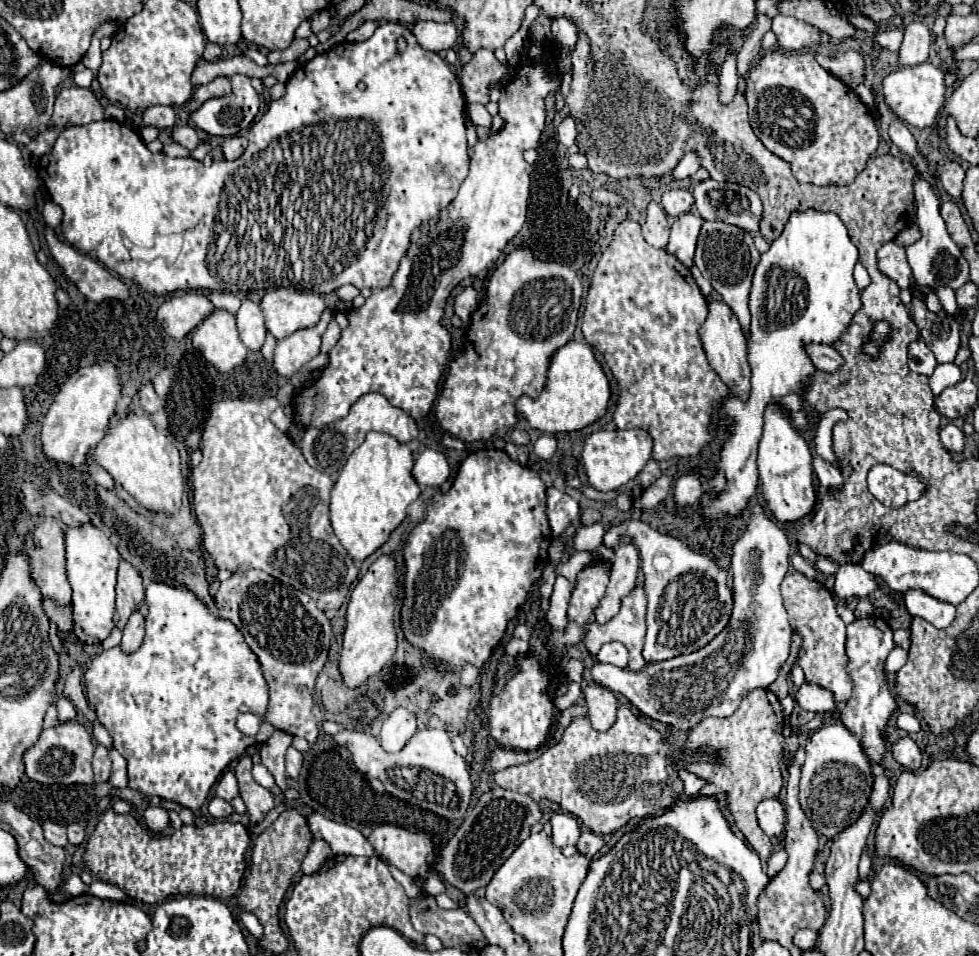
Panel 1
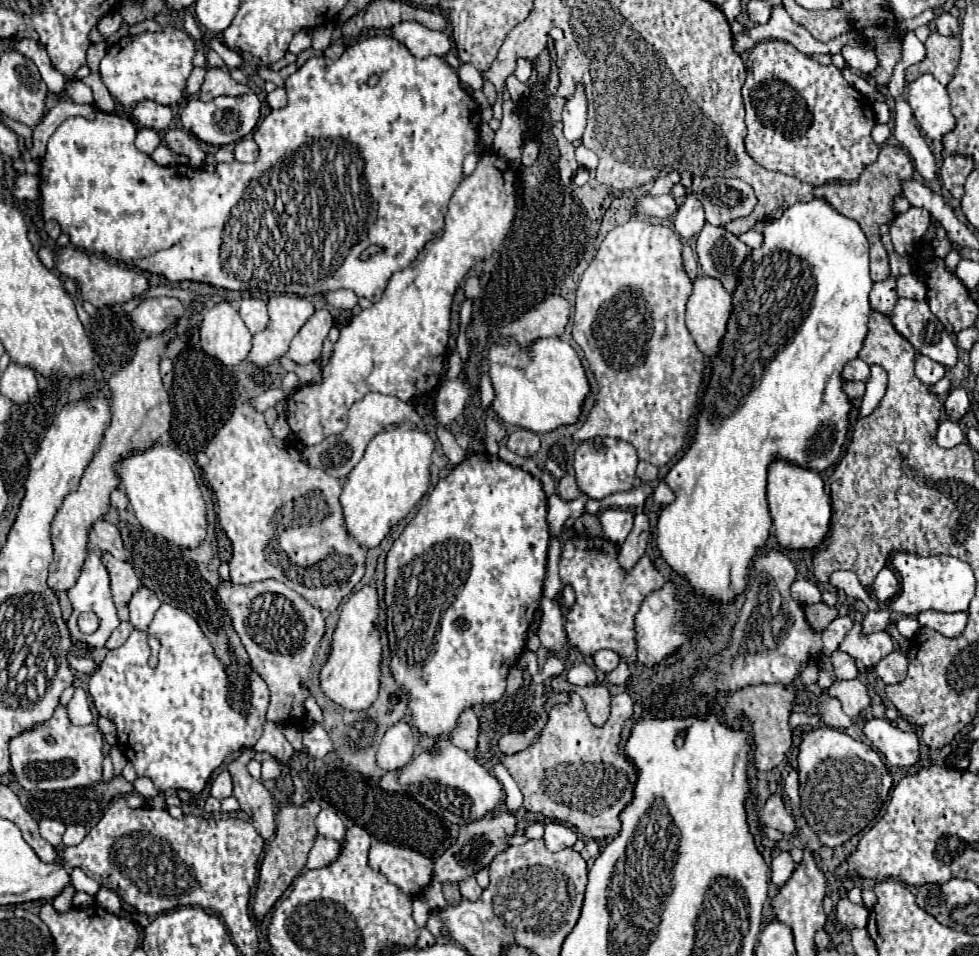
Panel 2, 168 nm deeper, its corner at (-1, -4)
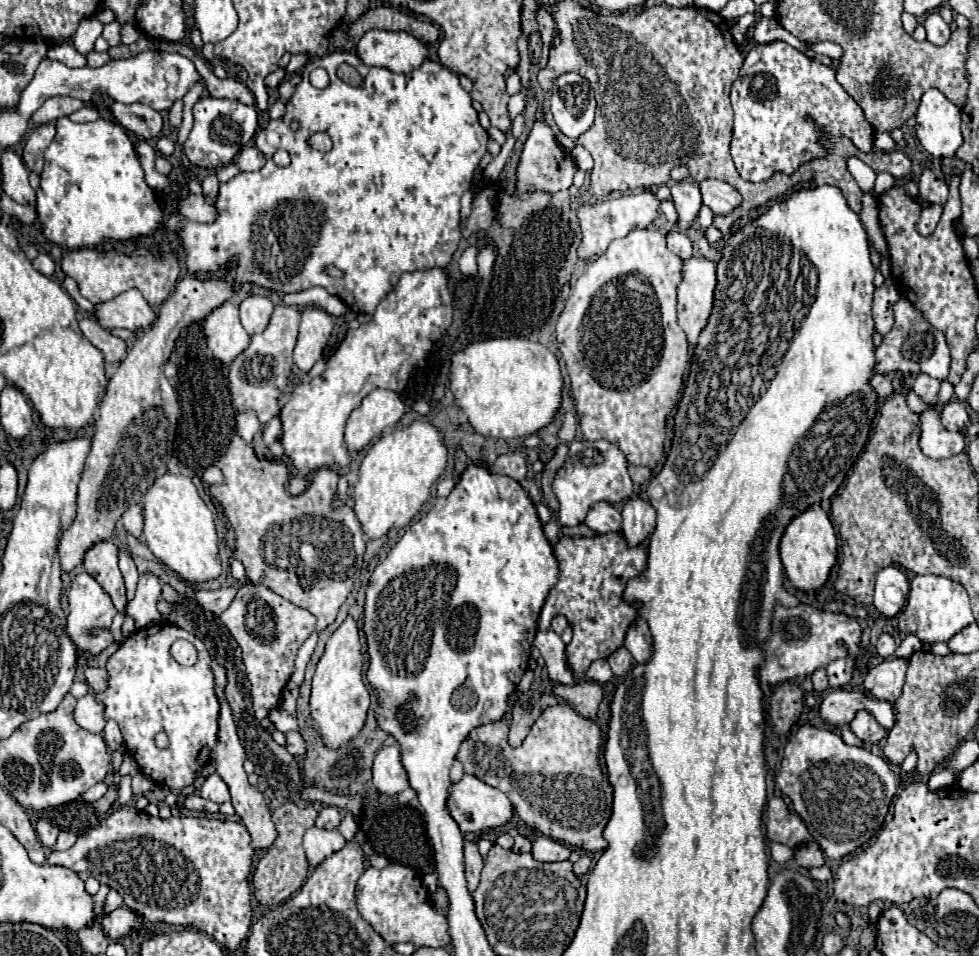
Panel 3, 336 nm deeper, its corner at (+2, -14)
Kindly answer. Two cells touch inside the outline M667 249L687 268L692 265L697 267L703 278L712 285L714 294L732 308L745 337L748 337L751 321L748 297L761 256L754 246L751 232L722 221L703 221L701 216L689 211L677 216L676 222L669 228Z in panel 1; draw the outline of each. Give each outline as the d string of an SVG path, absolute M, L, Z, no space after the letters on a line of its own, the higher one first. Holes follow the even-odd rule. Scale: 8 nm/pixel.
M689 211L677 216L676 222L669 228L667 249L687 268L694 265L695 248L702 224L701 216Z
M703 221L697 238L694 265L702 273L703 278L710 282L714 294L719 295L720 299L732 308L745 337L749 335L751 321L748 297L760 256L761 253L754 246L751 232L722 221Z

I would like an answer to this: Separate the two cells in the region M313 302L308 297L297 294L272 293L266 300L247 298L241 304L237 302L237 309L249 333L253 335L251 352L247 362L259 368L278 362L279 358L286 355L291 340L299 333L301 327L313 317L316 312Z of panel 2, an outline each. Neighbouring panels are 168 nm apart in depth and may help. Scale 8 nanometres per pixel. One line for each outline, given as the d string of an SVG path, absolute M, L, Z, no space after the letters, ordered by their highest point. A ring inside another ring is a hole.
M272 293L267 296L266 300L269 321L265 330L253 335L251 352L249 352L247 359L249 364L256 365L259 368L272 365L272 363L278 362L281 356L286 355L291 340L316 312L310 298L301 297L297 294Z
M247 298L241 304L237 302L237 309L251 335L258 334L267 327L269 316L267 300Z

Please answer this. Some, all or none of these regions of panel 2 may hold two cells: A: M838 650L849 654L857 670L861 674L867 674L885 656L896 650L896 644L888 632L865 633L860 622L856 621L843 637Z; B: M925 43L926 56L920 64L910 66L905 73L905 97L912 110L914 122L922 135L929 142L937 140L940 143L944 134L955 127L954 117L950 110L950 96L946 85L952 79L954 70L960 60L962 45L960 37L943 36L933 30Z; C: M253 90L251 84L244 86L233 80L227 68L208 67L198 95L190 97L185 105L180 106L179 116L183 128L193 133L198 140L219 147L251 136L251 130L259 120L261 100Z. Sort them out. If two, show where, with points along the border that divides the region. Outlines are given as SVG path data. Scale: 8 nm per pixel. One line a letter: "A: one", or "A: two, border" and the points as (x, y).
A: one
B: two, border (906, 83), (923, 73), (930, 72), (945, 85)
C: two, border (253, 91), (240, 95), (218, 95), (203, 102), (196, 97)

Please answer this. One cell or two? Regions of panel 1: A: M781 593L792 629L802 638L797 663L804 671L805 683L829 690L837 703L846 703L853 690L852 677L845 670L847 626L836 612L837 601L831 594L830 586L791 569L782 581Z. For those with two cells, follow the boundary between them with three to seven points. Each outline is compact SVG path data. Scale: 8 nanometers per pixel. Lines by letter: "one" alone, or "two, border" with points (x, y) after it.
A: one

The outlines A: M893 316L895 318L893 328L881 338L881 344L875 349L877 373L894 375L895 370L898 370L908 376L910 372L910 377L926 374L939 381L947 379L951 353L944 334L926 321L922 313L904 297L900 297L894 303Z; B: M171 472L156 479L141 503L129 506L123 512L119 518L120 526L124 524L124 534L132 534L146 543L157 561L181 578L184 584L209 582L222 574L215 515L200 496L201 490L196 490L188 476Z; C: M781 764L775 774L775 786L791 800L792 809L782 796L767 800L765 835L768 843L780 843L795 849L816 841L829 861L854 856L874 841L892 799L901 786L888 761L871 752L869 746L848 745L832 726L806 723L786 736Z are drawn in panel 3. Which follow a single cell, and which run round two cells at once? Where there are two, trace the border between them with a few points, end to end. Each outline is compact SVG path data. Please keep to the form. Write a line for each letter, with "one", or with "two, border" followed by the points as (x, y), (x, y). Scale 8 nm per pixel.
A: one
B: two, border (141, 503), (143, 512), (141, 540)
C: two, border (792, 809), (804, 822), (813, 840)

